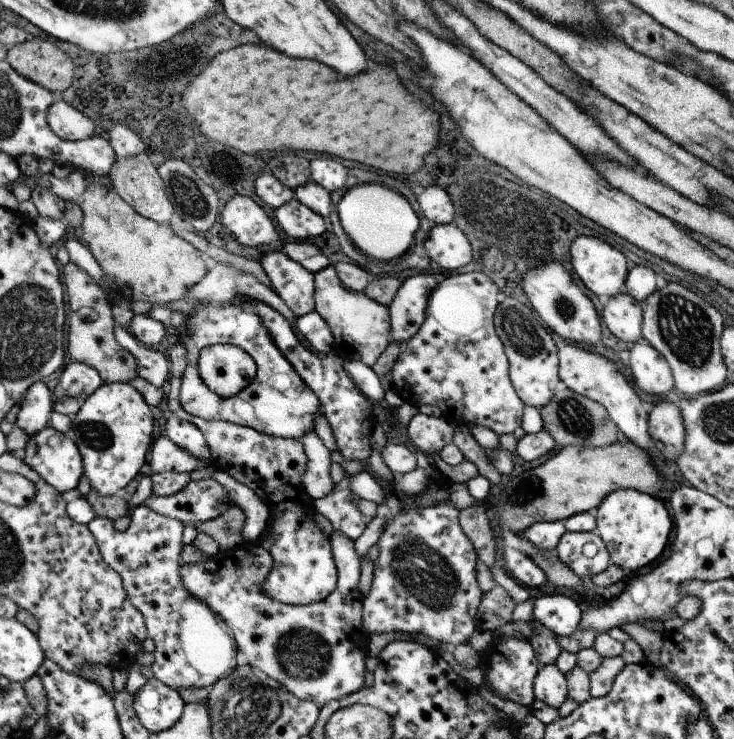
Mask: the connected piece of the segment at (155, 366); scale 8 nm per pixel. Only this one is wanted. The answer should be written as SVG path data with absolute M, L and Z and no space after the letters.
M114 326L113 334L116 342L134 356L138 377L143 378L146 382L150 382L158 388L164 386L164 382L171 374L168 360L164 357L164 354L153 350L151 347L146 348L144 344L134 338L134 335L129 330L124 330L120 326Z

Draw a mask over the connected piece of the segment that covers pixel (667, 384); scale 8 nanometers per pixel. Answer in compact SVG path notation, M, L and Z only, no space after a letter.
M643 337L629 346L630 370L638 388L650 396L665 397L672 387L672 370L664 356Z

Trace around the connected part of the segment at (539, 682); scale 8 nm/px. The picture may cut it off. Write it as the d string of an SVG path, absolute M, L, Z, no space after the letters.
M556 664L540 666L534 678L535 700L540 700L552 708L560 708L569 698L567 678L558 670Z

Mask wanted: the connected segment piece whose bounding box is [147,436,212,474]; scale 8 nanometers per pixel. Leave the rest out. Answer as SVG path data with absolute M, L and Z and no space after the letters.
M161 436L152 446L147 471L151 474L172 471L190 474L196 469L208 468L208 466L212 466L209 459L194 458L192 454L176 446L170 438Z

